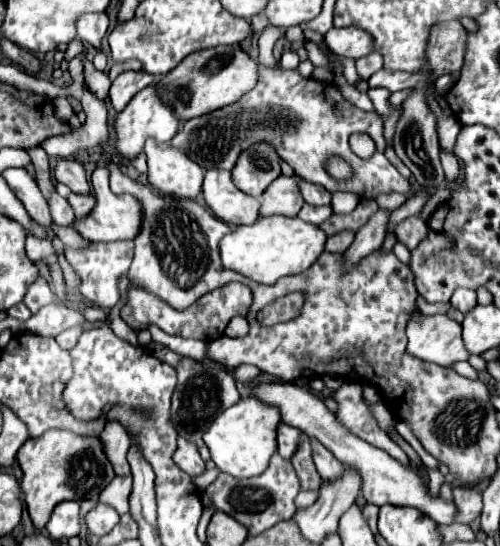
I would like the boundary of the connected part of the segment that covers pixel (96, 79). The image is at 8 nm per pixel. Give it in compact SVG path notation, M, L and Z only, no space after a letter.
M86 50L80 52L82 56L82 62L84 62L84 82L86 82L86 88L96 96L100 98L102 102L108 102L108 92L110 92L110 78L106 72L100 72L94 68L94 64L86 58Z

